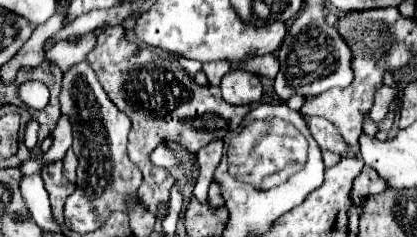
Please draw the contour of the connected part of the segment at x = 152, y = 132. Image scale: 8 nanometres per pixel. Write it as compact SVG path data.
M109 26L99 32L97 46L89 54L89 64L93 66L111 102L133 122L127 154L143 172L139 198L143 200L143 206L155 214L155 218L163 220L169 210L159 216L159 204L169 204L173 178L165 168L157 168L149 162L151 150L161 142L175 142L181 148L187 148L191 154L197 154L211 140L223 138L227 132L235 130L251 108L227 104L221 98L221 88L195 84L193 78L189 78L185 70L177 68L163 50L139 48L135 42L129 42L121 26Z

